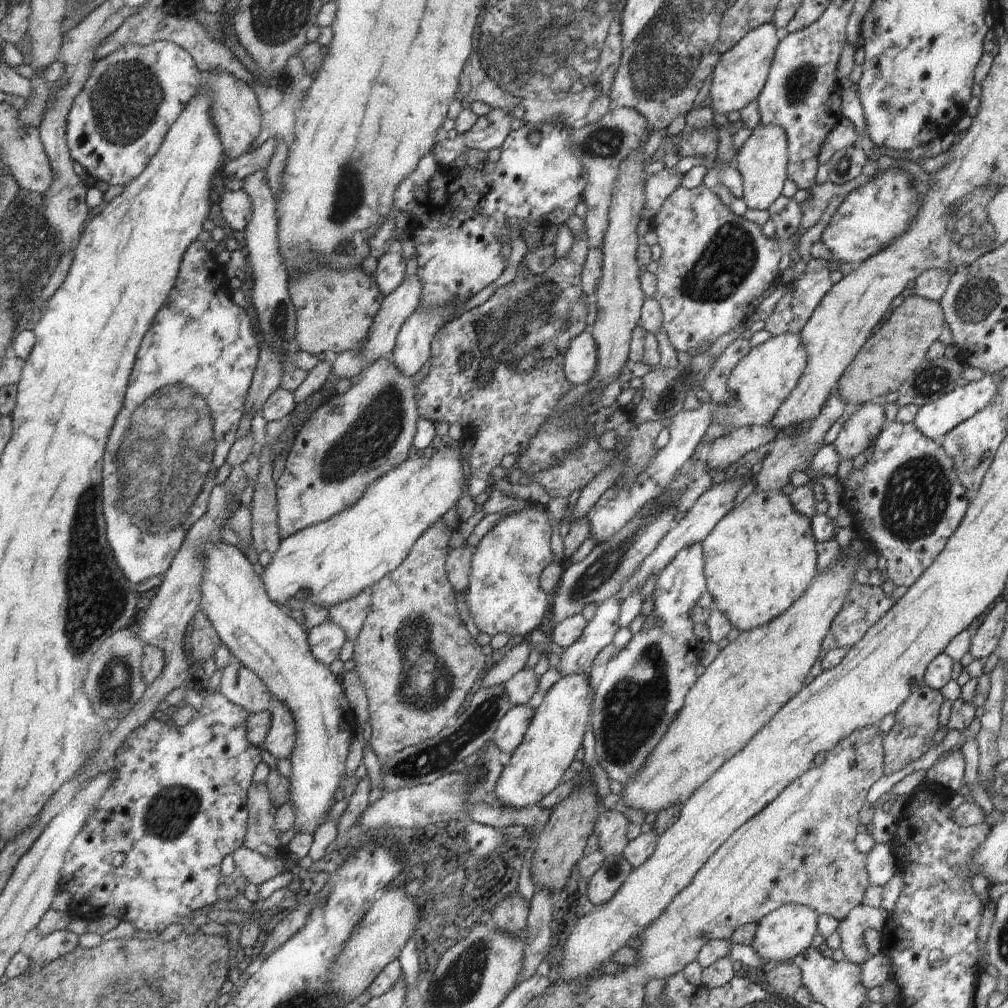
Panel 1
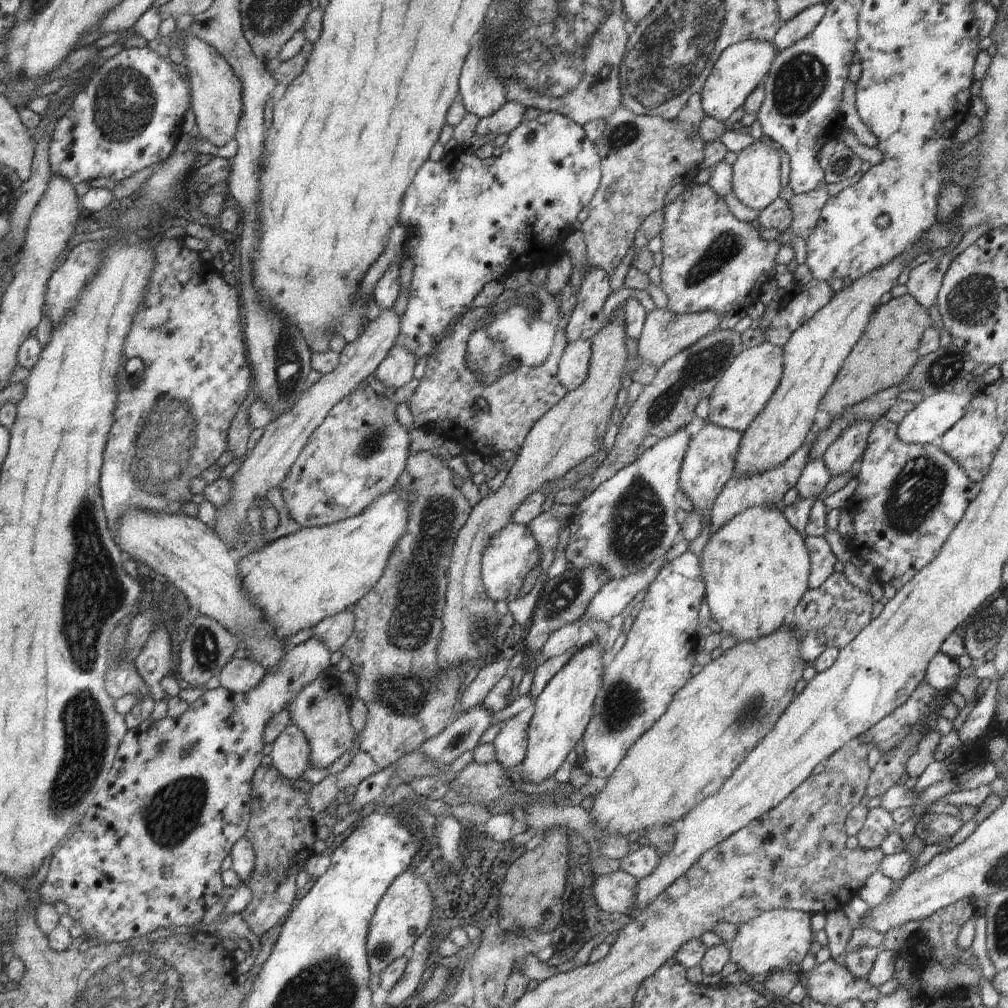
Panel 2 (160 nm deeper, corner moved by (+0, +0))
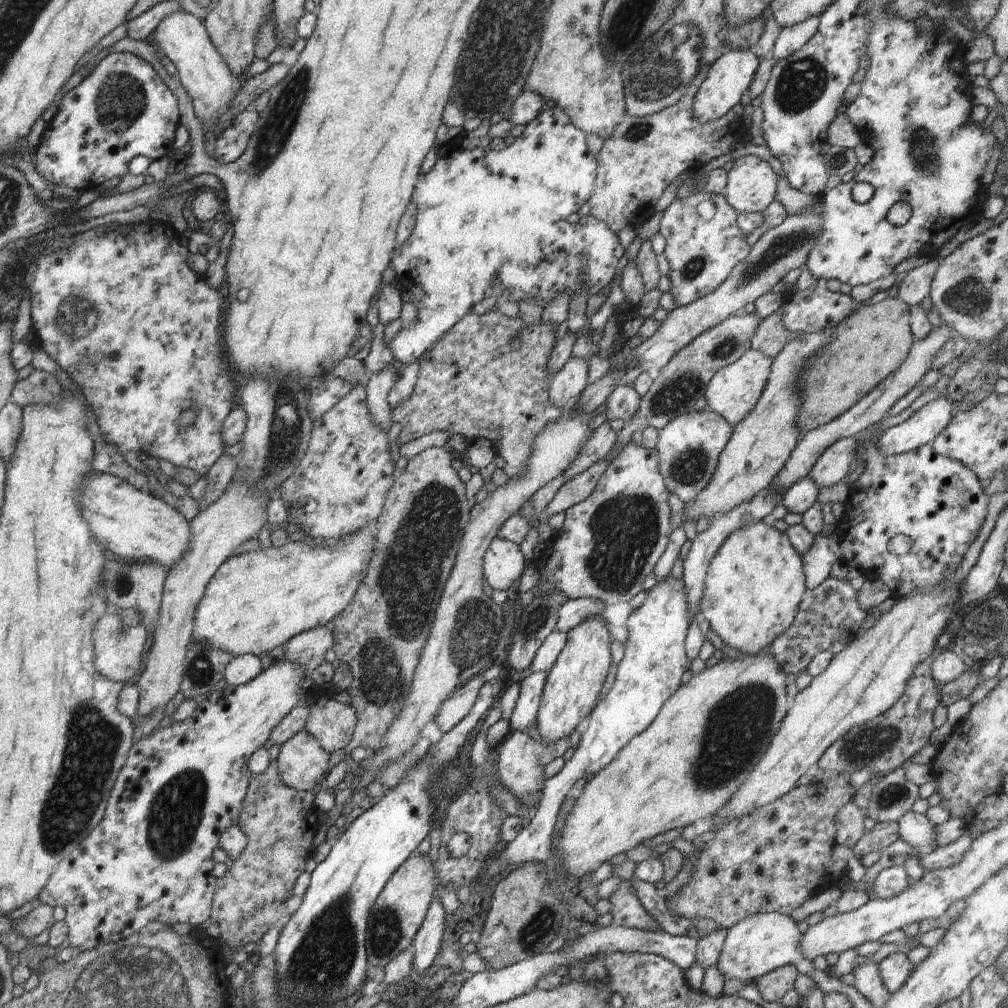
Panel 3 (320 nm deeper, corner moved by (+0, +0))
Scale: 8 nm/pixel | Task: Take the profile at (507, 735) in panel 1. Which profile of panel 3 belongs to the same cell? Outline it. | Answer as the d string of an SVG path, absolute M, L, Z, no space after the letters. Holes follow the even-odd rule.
M510 730L502 740L496 770L500 782L517 799L537 791L542 796L547 778L539 758L539 747L526 733Z

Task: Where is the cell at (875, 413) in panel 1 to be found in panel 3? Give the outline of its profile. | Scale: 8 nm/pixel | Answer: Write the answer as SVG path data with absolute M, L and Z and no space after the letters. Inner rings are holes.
M856 438L840 439L831 444L810 469L810 477L819 488L828 488L846 481L850 464L857 455Z

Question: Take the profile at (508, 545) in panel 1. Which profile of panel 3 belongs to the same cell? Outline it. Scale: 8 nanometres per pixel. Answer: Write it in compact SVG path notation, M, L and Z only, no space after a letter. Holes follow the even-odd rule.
M496 537L483 556L483 576L493 590L507 591L528 565L517 544Z

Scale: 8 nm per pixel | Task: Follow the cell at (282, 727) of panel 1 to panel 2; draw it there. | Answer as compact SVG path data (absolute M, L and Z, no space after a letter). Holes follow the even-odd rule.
M290 724L285 731L272 743L272 766L288 780L302 780L302 774L312 768L310 745L295 724Z

